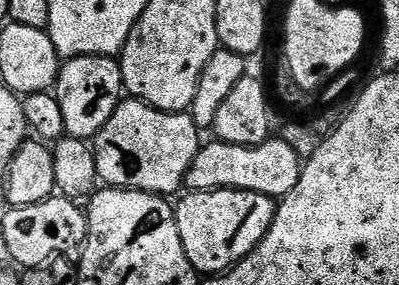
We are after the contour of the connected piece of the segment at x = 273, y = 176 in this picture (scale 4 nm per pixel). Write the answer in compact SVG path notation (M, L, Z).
M210 139L207 145L205 142L199 148L192 167L186 172L185 188L196 193L213 189L239 189L281 199L290 194L296 183L300 183L303 164L303 158L281 139L267 139L259 145L237 145Z

